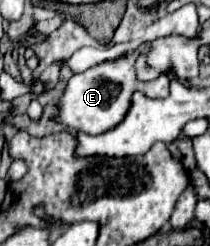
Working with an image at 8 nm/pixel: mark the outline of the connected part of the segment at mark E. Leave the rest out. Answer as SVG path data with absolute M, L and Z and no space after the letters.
M143 42L139 48L135 48L127 56L119 56L115 60L101 62L83 74L75 74L69 80L65 94L61 98L59 120L77 132L103 134L123 122L123 116L127 116L127 112L131 108L131 96L135 92L143 92L147 98L159 98L159 100L167 98L169 96L167 76L159 76L149 82L135 80L135 56L139 56L139 52L147 52L147 44L151 44L151 42Z

